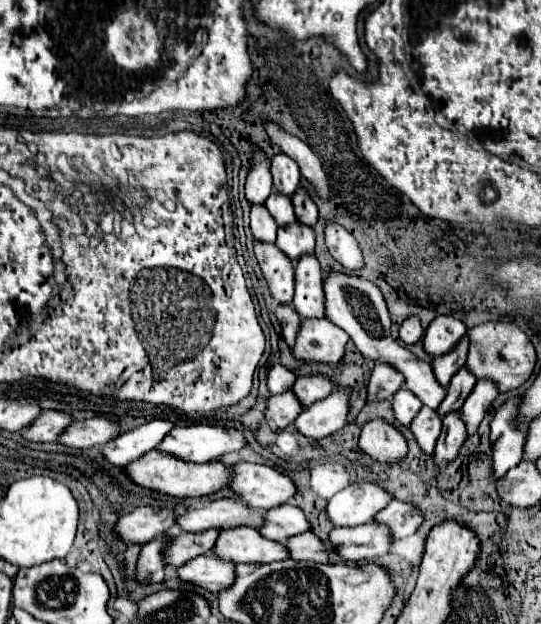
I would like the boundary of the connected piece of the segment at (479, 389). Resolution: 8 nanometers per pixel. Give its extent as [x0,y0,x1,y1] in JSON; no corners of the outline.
[460,379,500,435]

